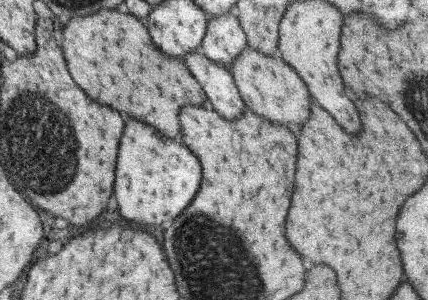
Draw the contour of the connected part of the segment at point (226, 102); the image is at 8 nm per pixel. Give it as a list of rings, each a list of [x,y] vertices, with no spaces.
[[[199,49],[184,56],[187,69],[203,88],[207,100],[226,120],[234,120],[244,113],[245,103],[241,99],[230,69],[206,58]]]

